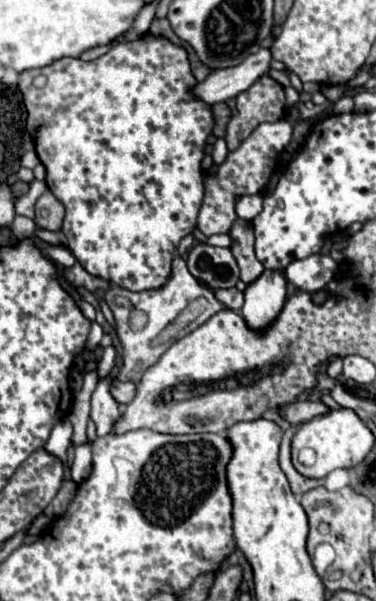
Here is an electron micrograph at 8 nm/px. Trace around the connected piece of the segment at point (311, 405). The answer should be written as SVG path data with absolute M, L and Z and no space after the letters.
M297 400L285 406L279 406L279 416L287 420L289 424L303 424L319 414L325 414L327 406L321 402L309 402L309 400Z

